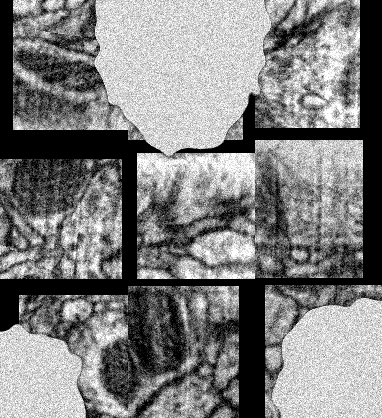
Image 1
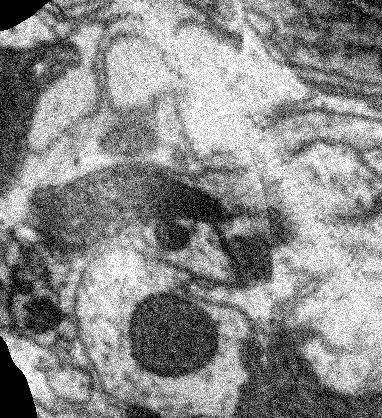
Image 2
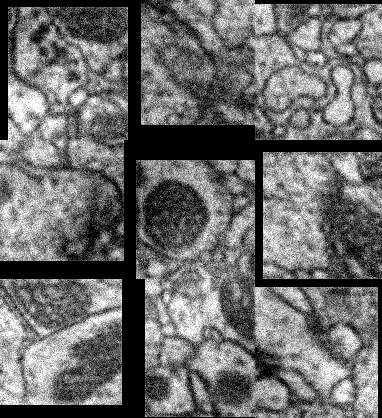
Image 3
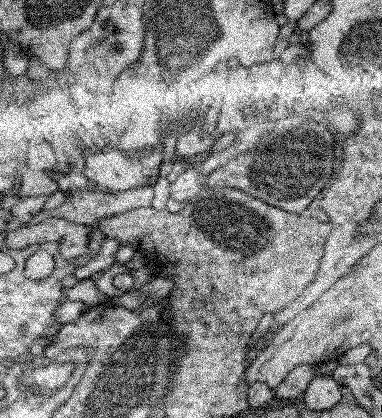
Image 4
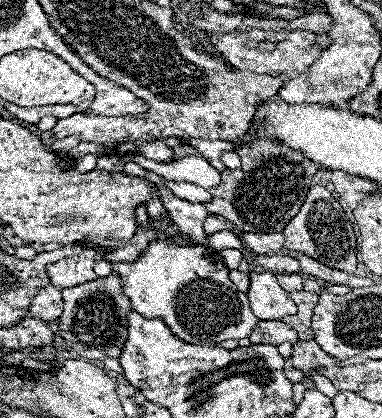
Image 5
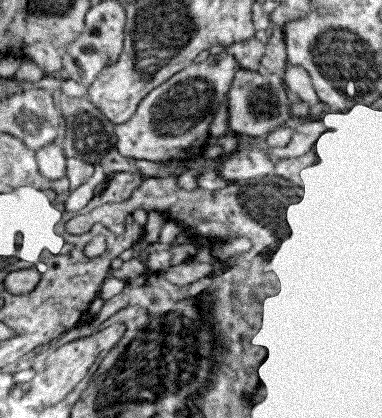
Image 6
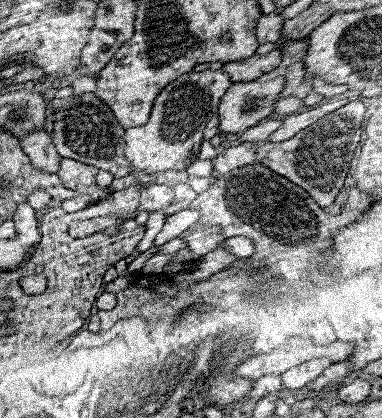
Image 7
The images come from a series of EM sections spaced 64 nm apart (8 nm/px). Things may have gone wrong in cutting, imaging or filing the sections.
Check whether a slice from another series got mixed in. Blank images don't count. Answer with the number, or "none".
2

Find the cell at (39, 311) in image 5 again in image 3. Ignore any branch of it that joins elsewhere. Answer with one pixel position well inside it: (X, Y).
(345, 31)

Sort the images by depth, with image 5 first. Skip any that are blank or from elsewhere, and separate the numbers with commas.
5, 7, 6, 4, 3, 1

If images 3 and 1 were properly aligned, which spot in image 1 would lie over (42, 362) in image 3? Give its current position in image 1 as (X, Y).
(89, 86)

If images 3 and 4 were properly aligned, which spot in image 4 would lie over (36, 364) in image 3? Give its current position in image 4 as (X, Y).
(310, 239)

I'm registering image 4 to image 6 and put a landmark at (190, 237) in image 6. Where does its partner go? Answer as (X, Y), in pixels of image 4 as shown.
(158, 258)

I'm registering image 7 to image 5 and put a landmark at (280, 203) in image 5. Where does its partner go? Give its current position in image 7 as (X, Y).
(274, 192)

